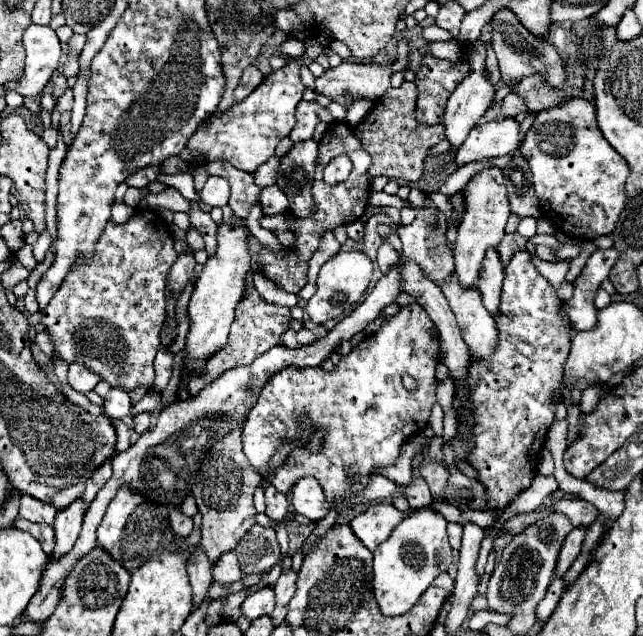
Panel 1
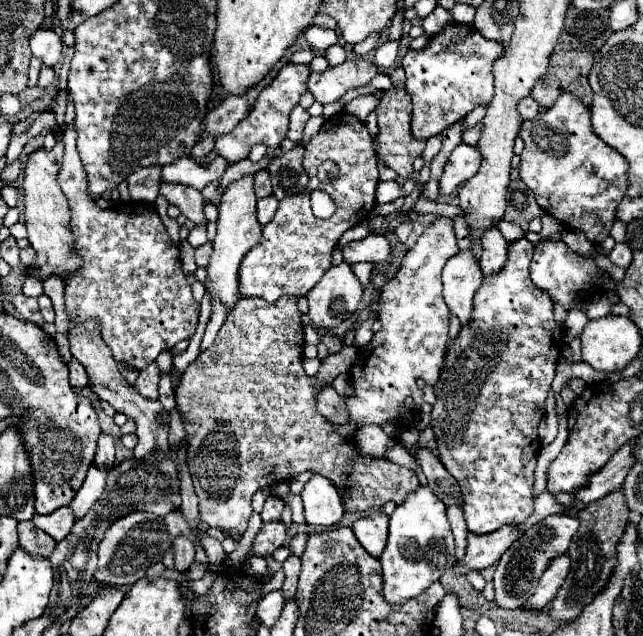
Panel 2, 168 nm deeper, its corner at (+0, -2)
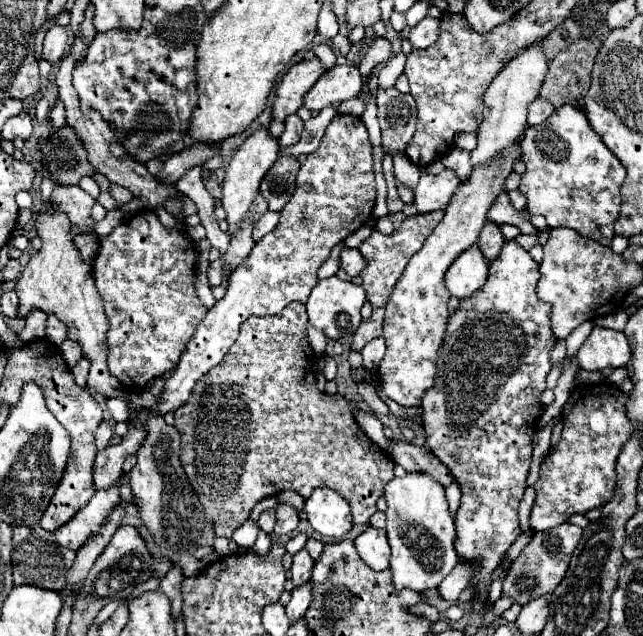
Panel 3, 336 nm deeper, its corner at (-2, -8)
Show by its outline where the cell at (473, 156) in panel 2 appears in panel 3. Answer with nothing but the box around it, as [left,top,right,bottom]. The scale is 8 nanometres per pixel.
[413,170,461,214]

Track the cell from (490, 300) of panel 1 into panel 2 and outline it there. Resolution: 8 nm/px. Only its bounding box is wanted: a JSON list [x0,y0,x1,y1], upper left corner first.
[479,228,507,276]

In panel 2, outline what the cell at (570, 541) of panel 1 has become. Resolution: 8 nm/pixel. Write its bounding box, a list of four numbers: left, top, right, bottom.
[525,554,571,610]

